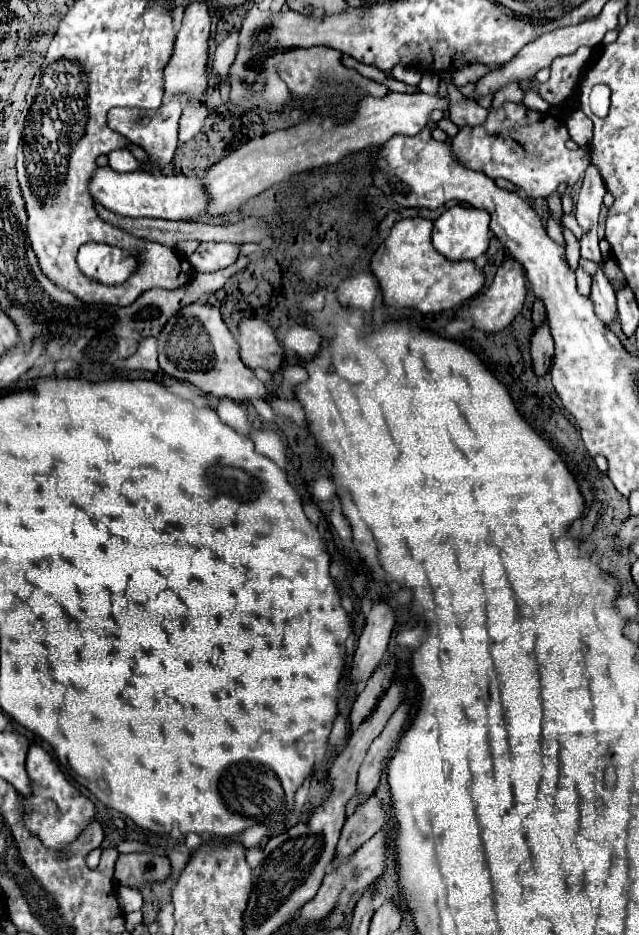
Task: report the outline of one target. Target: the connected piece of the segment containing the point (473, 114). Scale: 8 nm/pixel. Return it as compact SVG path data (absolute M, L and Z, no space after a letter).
M439 74L441 80L449 82L449 98L453 98L453 106L449 108L451 122L457 126L481 126L487 120L489 110L481 108L477 102L467 100L451 82L451 74Z

